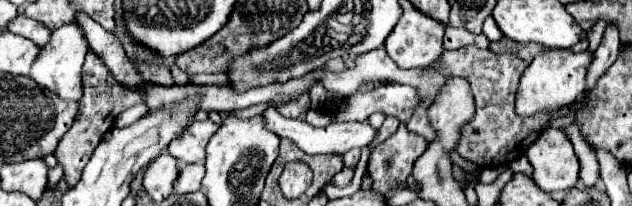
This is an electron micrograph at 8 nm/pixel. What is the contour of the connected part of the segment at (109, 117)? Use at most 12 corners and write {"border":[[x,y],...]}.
{"border":[[91,48],[69,134],[53,152],[69,186],[79,182],[115,116],[145,102],[117,82]]}

